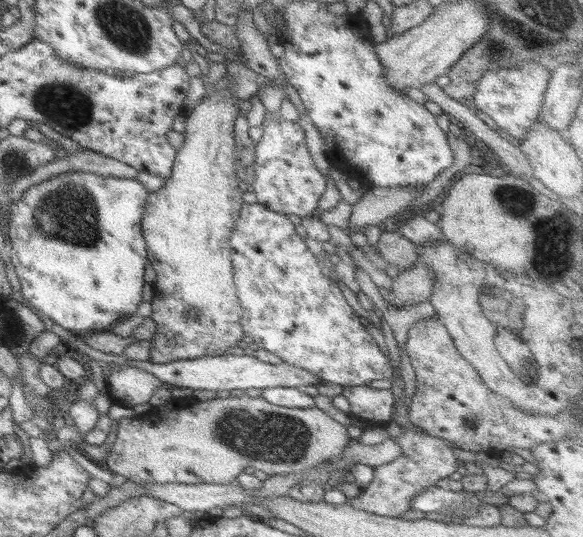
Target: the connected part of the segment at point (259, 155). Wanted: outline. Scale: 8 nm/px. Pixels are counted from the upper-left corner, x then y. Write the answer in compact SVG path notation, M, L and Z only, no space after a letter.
M277 111L273 114L265 112L263 122L258 126L262 128L262 135L254 146L253 168L254 182L250 184L252 194L255 194L256 204L265 206L266 209L273 210L274 213L297 215L299 218L309 217L316 208L316 201L326 189L326 178L316 166L314 166L306 144L304 134L298 123L284 120Z

